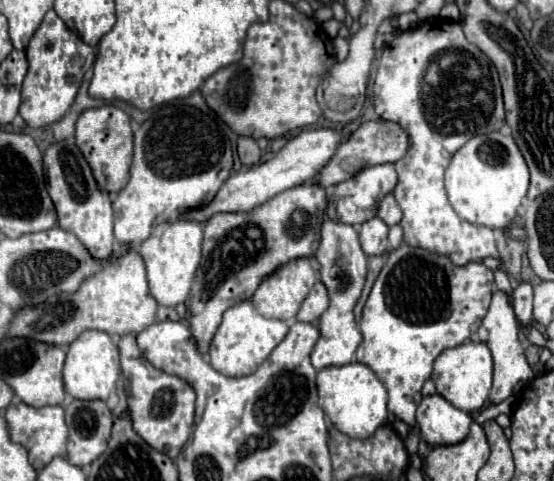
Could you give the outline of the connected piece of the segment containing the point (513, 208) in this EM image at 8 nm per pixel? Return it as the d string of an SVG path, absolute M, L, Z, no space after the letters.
M498 131L472 137L460 147L446 169L446 193L456 213L490 229L504 229L514 217L528 191L528 167L510 135Z

